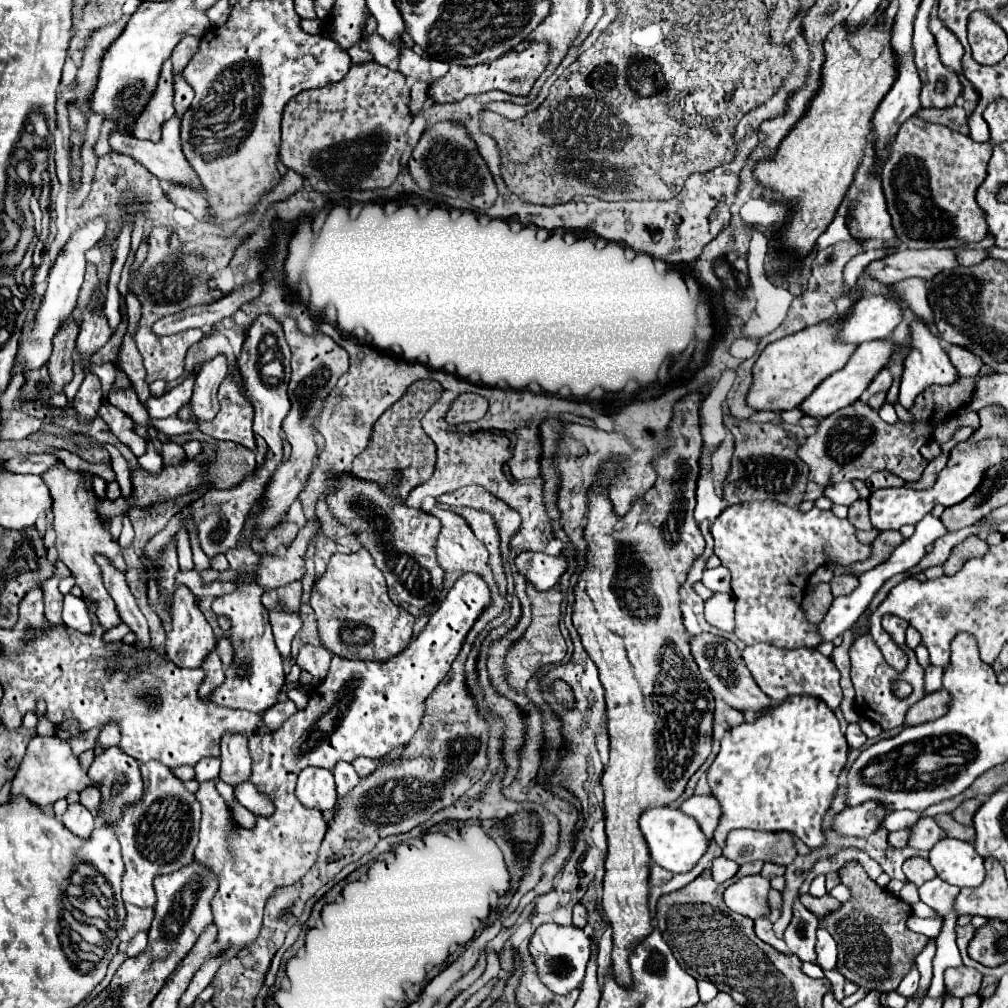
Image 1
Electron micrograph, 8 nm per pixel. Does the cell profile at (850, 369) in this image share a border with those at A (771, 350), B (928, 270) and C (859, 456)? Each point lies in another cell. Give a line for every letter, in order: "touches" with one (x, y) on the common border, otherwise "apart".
A: touches (827, 377)
B: apart
C: touches (838, 409)

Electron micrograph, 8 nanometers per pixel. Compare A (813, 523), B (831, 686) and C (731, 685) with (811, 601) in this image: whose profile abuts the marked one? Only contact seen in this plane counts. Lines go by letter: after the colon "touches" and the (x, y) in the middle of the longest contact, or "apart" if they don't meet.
A: touches (804, 613)
B: apart
C: apart

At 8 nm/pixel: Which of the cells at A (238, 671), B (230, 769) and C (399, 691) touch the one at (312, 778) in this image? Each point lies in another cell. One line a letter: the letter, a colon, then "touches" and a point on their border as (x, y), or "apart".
A: apart
B: apart
C: touches (296, 783)

